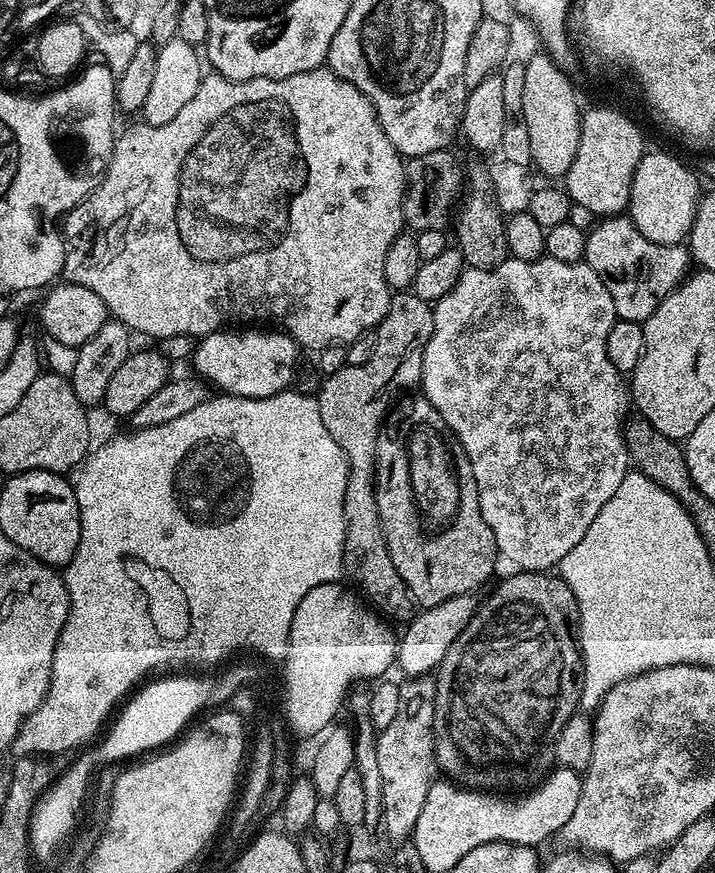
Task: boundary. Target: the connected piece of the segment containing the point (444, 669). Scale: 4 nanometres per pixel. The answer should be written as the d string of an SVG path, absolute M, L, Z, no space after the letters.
M523 570L513 571L513 576L508 576L485 600L477 607L474 618L470 618L470 622L466 626L466 630L462 630L462 634L458 634L458 638L454 642L454 646L450 646L450 650L446 654L446 658L440 664L438 671L435 673L434 679L436 682L436 705L434 706L434 750L436 751L436 768L439 769L447 779L453 782L459 782L464 786L483 786L488 790L508 790L511 784L528 784L524 786L532 786L541 778L548 775L554 764L553 744L556 738L556 733L561 732L566 726L566 722L571 716L577 715L580 708L580 682L582 679L582 661L580 658L580 645L577 637L574 635L574 629L578 624L578 613L576 611L576 599L574 598L574 590L570 590L570 586L566 583L559 574L549 574L547 571L542 572L526 572Z

